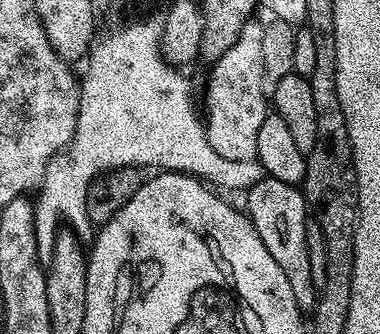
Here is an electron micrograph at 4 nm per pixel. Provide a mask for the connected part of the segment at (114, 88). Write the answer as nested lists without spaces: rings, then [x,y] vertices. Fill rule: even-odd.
[[[159,18],[140,19],[137,23],[114,28],[109,35],[101,34],[93,42],[86,59],[88,72],[79,80],[80,112],[76,132],[72,142],[52,158],[50,165],[46,165],[44,180],[40,182],[38,194],[35,196],[37,199],[34,199],[34,229],[40,256],[51,256],[52,245],[58,238],[56,226],[59,225],[60,219],[65,219],[77,236],[93,234],[94,225],[90,221],[87,208],[88,191],[94,180],[110,171],[117,171],[119,167],[156,167],[152,169],[183,171],[185,175],[195,175],[197,179],[221,192],[246,193],[254,185],[258,185],[258,181],[265,179],[264,166],[260,164],[259,159],[229,161],[227,157],[217,153],[214,145],[210,145],[208,136],[204,134],[201,116],[199,119],[192,108],[192,91],[180,72],[183,70],[166,62],[160,52],[161,34],[162,23]]]

